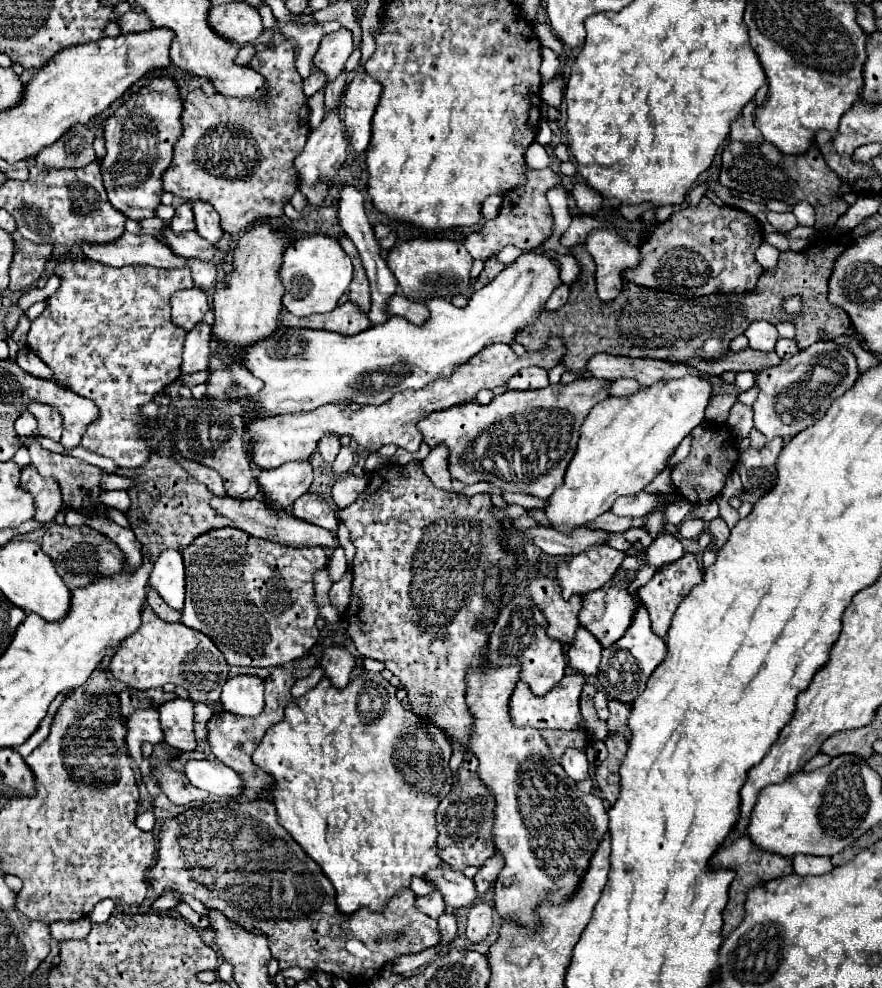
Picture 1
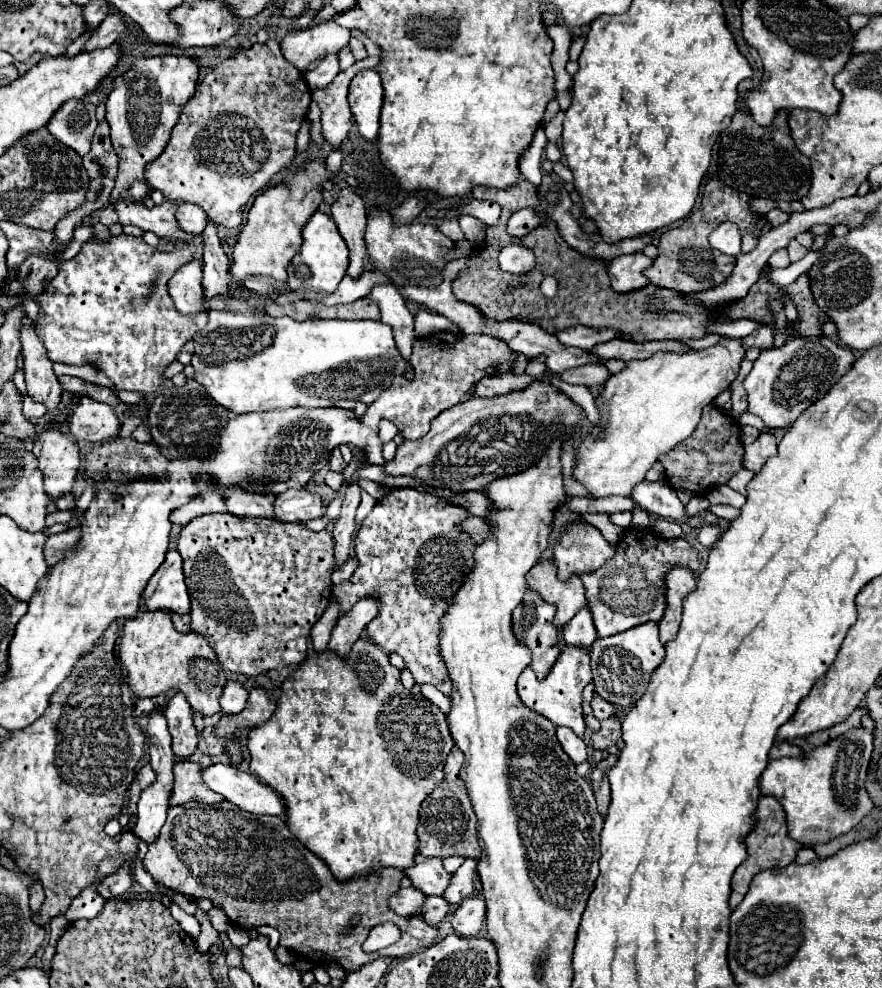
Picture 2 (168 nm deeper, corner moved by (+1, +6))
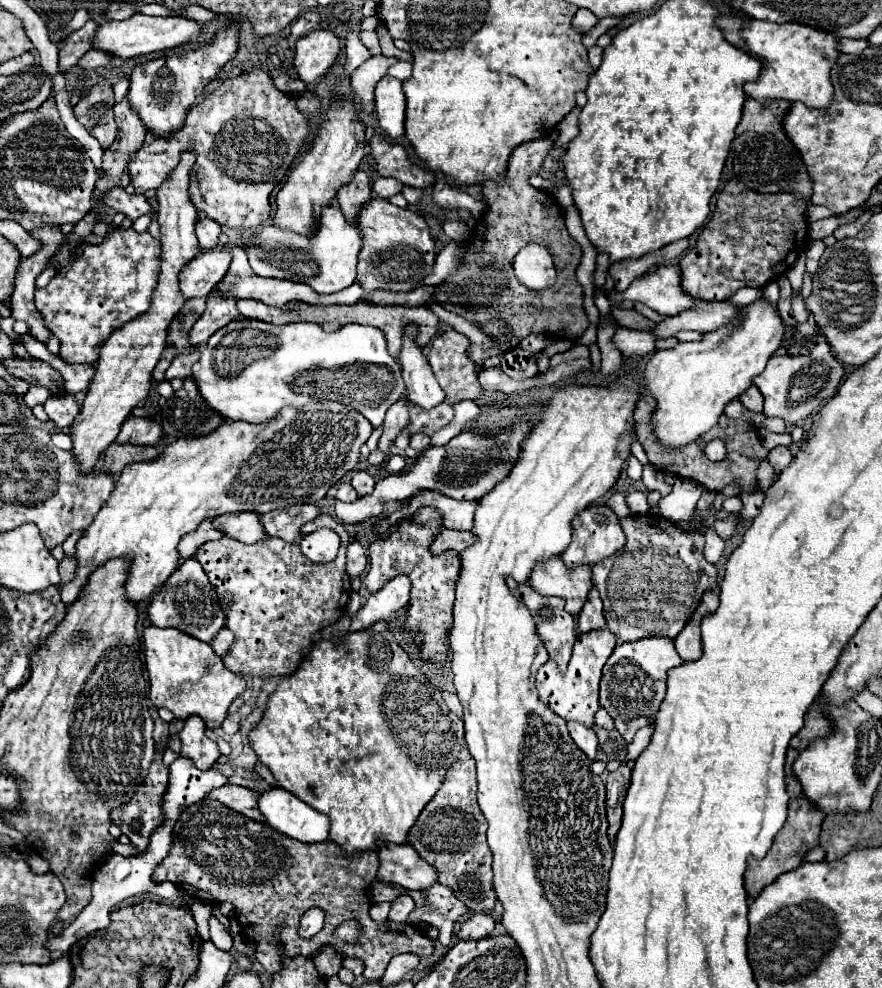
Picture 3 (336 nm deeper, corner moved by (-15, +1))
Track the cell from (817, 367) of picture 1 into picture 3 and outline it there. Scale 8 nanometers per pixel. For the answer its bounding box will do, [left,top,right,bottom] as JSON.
[754,343,844,425]

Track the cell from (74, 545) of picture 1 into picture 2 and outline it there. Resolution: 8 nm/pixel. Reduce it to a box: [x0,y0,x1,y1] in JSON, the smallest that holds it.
[44,528,80,566]

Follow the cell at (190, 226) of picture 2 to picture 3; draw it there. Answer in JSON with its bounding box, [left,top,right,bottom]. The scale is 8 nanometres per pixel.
[196,217,222,249]

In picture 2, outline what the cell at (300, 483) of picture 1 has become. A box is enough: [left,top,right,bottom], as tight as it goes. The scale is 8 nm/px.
[222,488,274,518]

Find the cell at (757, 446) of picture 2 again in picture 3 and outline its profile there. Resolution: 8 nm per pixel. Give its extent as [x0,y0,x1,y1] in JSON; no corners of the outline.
[768,447,792,475]

